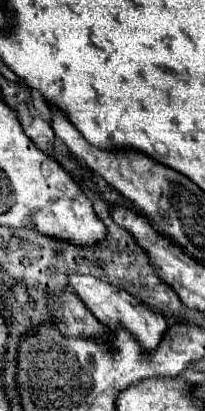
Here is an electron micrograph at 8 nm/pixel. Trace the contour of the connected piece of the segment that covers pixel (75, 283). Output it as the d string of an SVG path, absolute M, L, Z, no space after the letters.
M84 274L68 276L68 284L76 292L76 296L84 302L84 306L100 320L100 324L104 324L108 328L116 328L116 326L128 328L136 336L140 346L144 346L144 350L148 350L148 352L158 346L160 338L164 336L164 330L168 328L166 320L162 316L150 312L150 308L146 308L140 300L130 296L126 290L120 290L108 282L102 282L94 276L84 276Z

